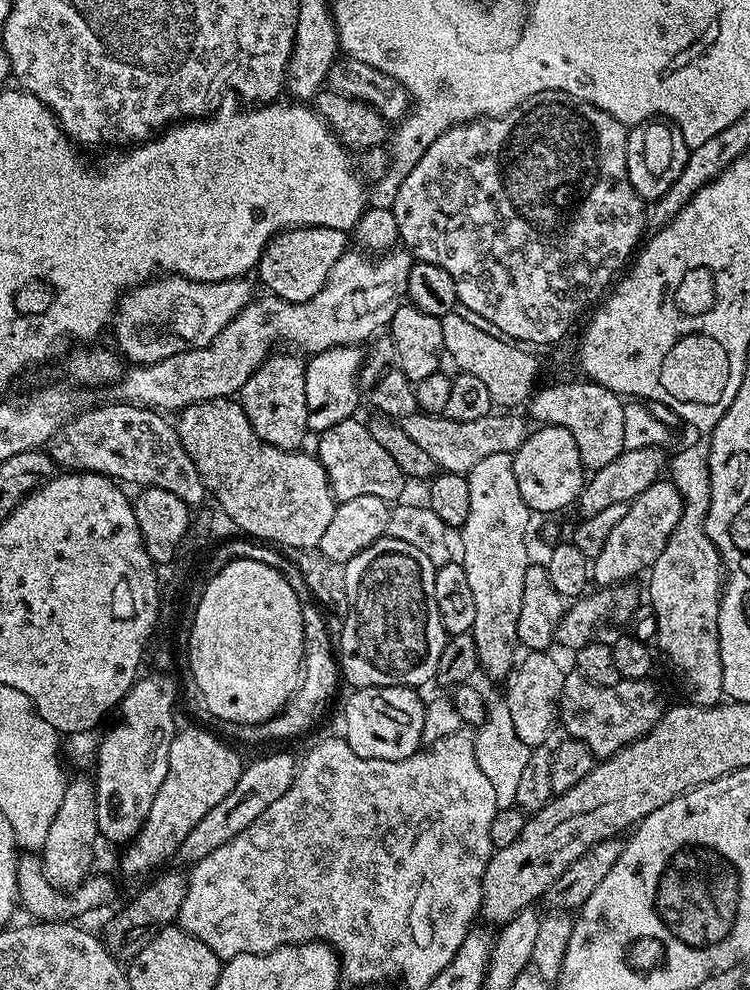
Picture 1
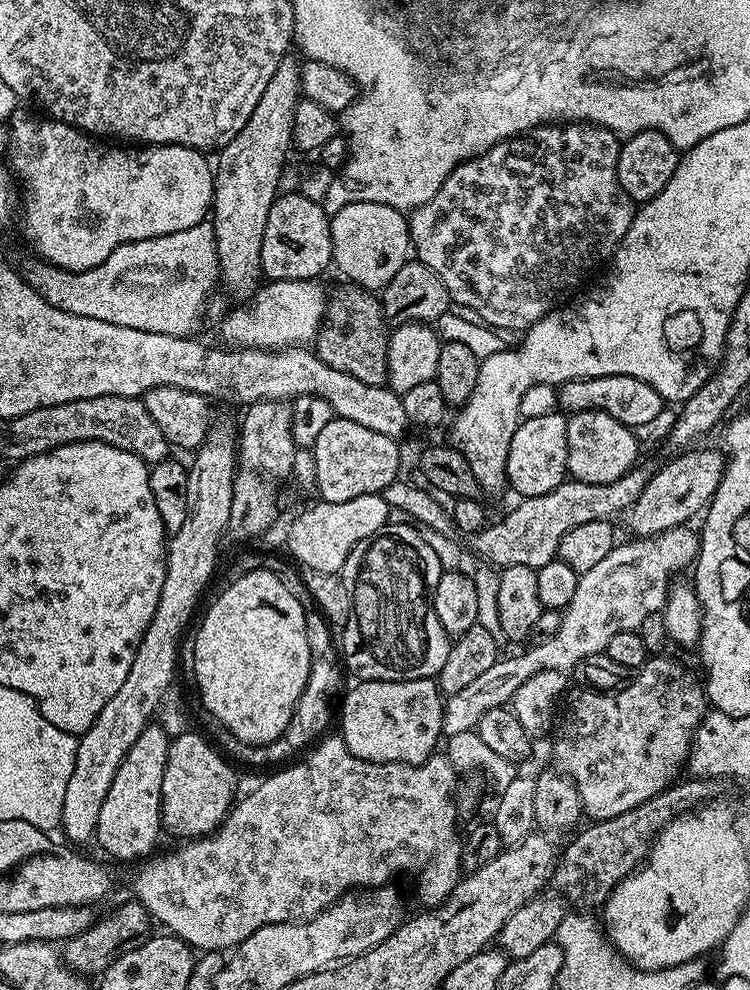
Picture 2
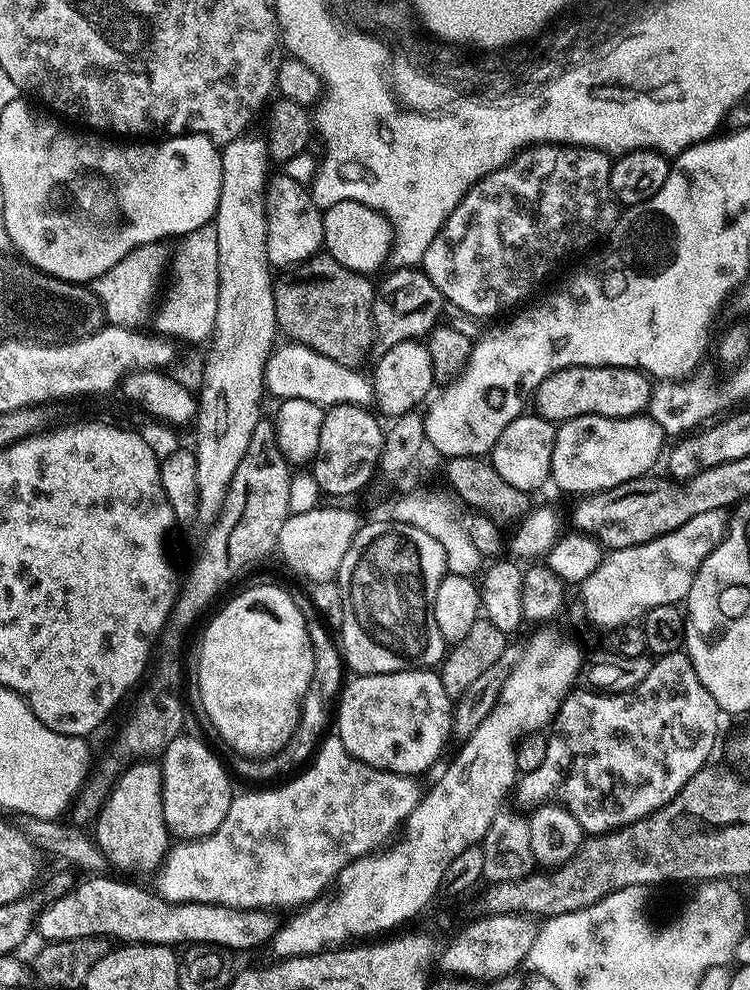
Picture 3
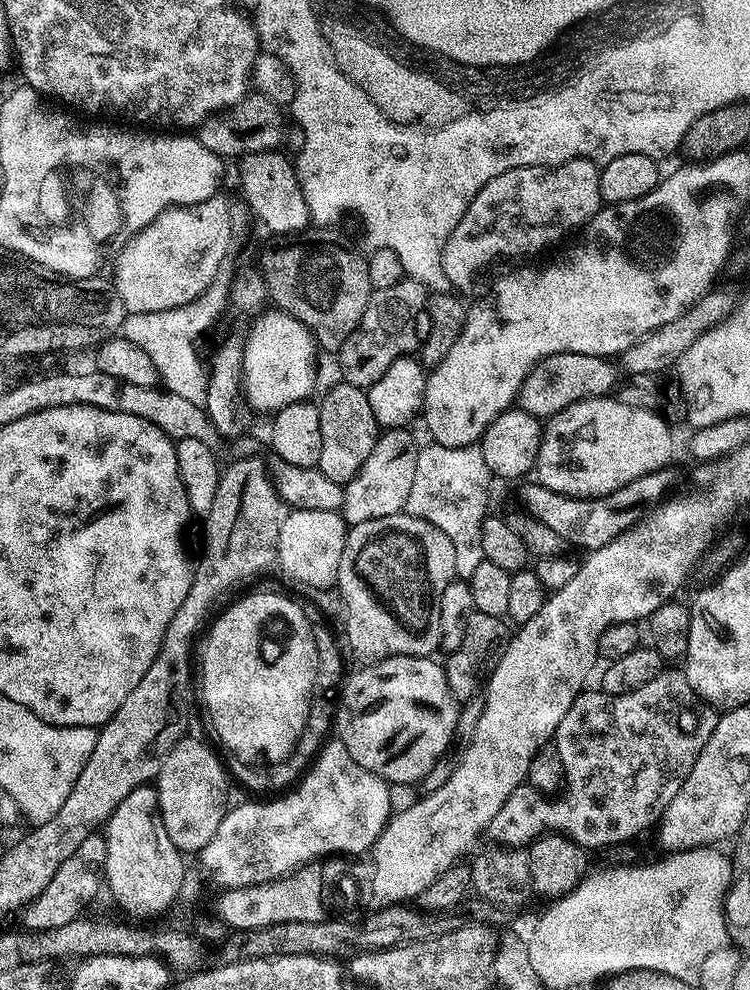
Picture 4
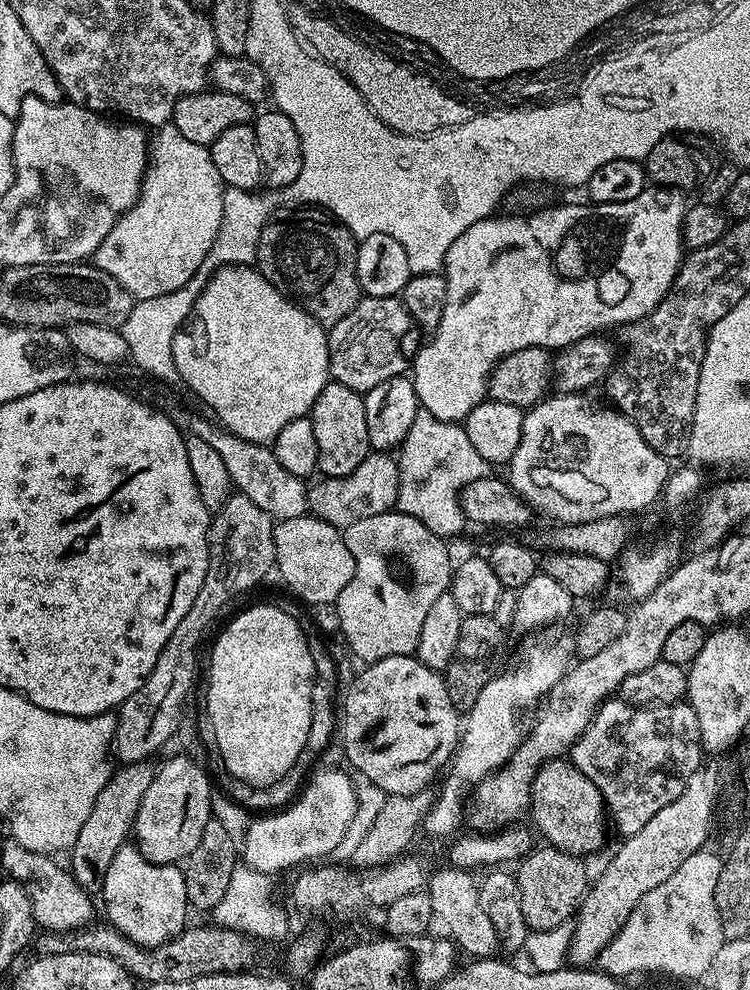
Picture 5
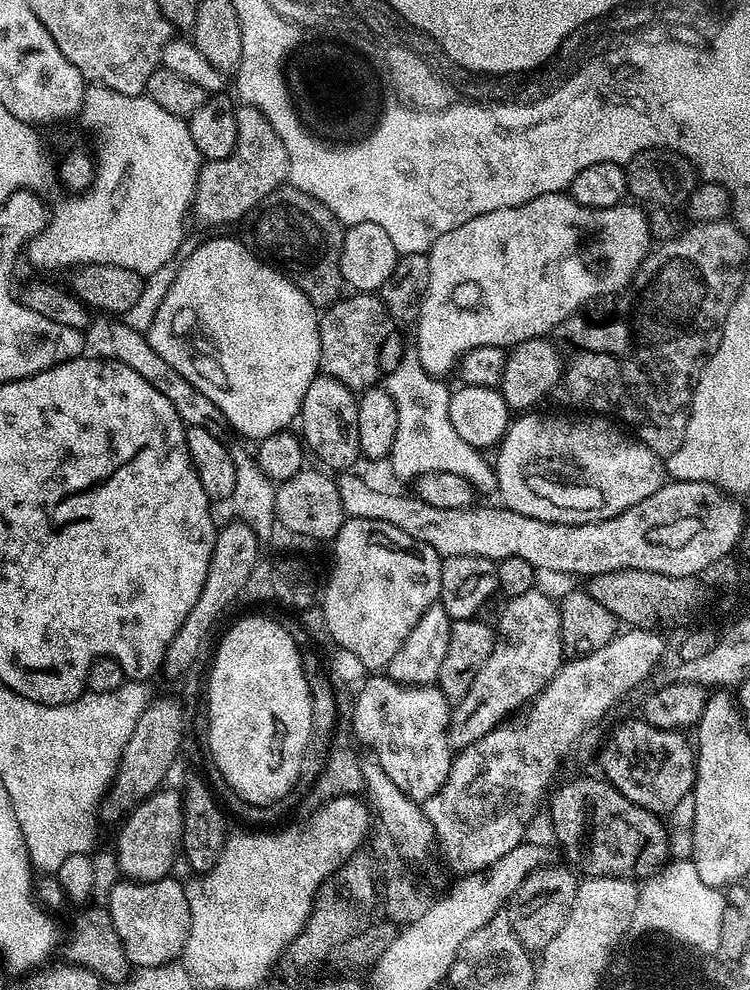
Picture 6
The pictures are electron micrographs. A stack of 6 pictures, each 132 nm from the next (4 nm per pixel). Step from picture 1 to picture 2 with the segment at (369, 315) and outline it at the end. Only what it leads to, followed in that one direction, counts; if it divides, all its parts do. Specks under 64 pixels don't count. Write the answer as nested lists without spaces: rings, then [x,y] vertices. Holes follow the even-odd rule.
[[[319,279],[268,280],[257,287],[245,308],[236,308],[220,324],[220,336],[228,346],[242,348],[267,348],[283,350],[308,346],[315,341],[324,323],[324,310],[329,293],[324,292]]]

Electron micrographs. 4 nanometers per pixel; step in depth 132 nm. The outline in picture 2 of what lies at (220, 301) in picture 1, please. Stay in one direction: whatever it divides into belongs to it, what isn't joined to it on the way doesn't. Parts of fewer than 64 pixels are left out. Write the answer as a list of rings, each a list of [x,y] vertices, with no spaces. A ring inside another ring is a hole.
[[[211,221],[156,238],[123,243],[105,262],[84,273],[85,315],[146,333],[191,337],[204,316],[206,302],[220,282],[220,259]]]

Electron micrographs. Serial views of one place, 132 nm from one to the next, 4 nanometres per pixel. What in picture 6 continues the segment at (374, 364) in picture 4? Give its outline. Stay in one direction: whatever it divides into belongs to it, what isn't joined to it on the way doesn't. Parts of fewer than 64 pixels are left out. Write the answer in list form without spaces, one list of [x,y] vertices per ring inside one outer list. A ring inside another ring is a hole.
[[[348,295],[319,313],[320,372],[348,388],[363,390],[379,381],[376,379],[380,376],[380,351],[394,329],[394,321],[379,295]]]

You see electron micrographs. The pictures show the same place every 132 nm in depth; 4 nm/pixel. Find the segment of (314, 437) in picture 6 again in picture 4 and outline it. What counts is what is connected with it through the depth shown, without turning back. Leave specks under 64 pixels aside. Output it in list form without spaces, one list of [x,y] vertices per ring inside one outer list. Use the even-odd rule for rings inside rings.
[[[336,382],[325,394],[324,401],[319,401],[318,407],[322,418],[322,458],[318,465],[319,470],[333,482],[348,484],[354,474],[362,470],[378,439],[378,425],[374,410],[370,410],[367,391],[358,386]]]

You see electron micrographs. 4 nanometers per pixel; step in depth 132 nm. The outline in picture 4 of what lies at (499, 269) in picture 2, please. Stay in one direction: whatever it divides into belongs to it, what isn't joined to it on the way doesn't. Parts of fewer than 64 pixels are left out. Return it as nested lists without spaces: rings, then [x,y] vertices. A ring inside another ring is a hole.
[[[568,160],[562,166],[549,166],[546,168],[515,168],[514,170],[506,170],[506,174],[498,174],[498,178],[490,178],[490,182],[486,182],[486,186],[482,186],[482,190],[478,190],[478,194],[474,194],[474,202],[470,202],[466,214],[462,214],[462,222],[458,222],[458,226],[454,226],[446,246],[440,252],[442,268],[446,270],[446,278],[449,285],[456,290],[468,288],[472,284],[472,279],[479,274],[480,270],[490,260],[494,260],[498,256],[528,256],[531,252],[540,252],[543,248],[548,248],[551,244],[558,243],[567,232],[573,231],[572,233],[575,233],[577,230],[583,229],[588,220],[594,218],[594,214],[599,212],[601,207],[600,168],[593,160]]]

